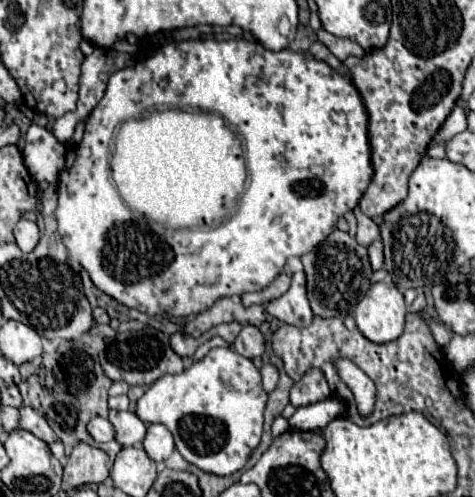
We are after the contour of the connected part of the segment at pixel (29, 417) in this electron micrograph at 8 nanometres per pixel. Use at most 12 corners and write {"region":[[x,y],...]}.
{"region":[[20,407],[20,429],[50,443],[54,431],[38,411]]}

